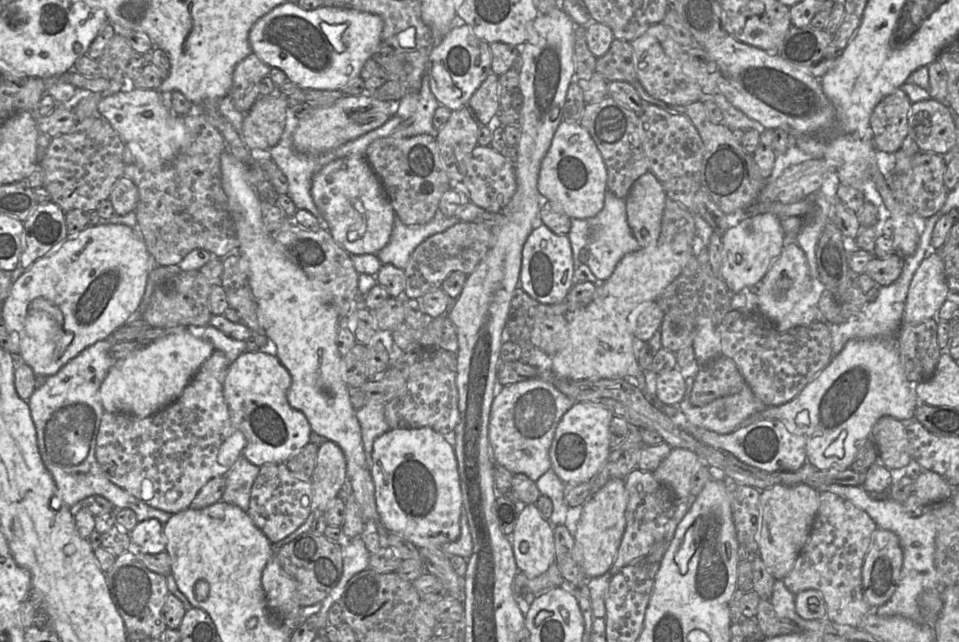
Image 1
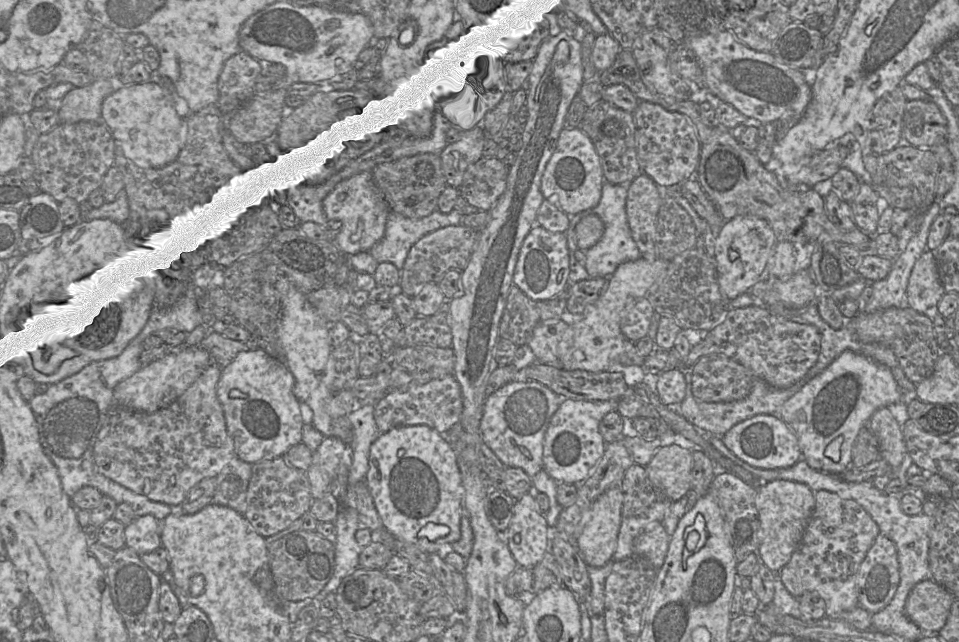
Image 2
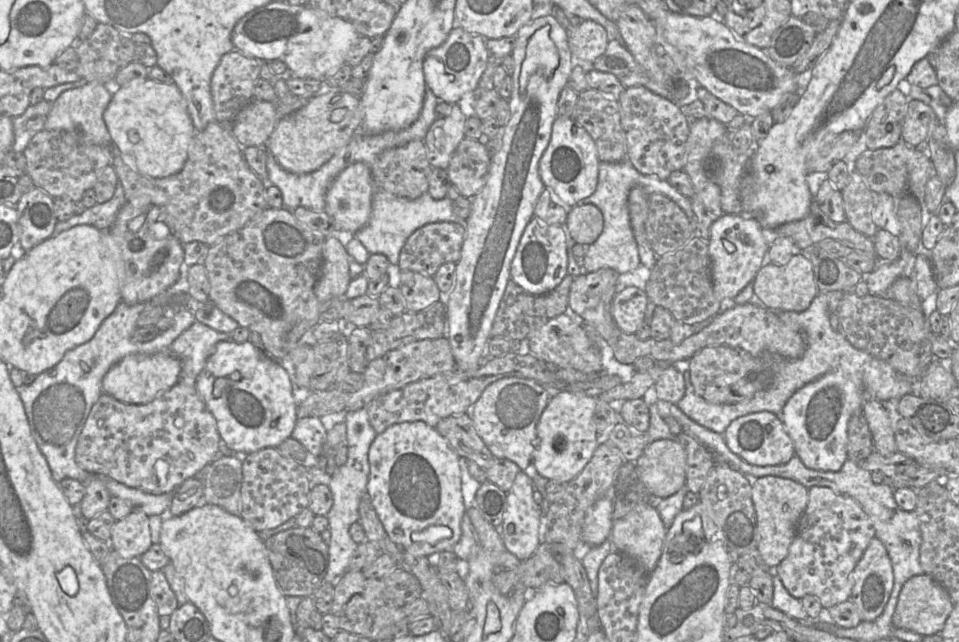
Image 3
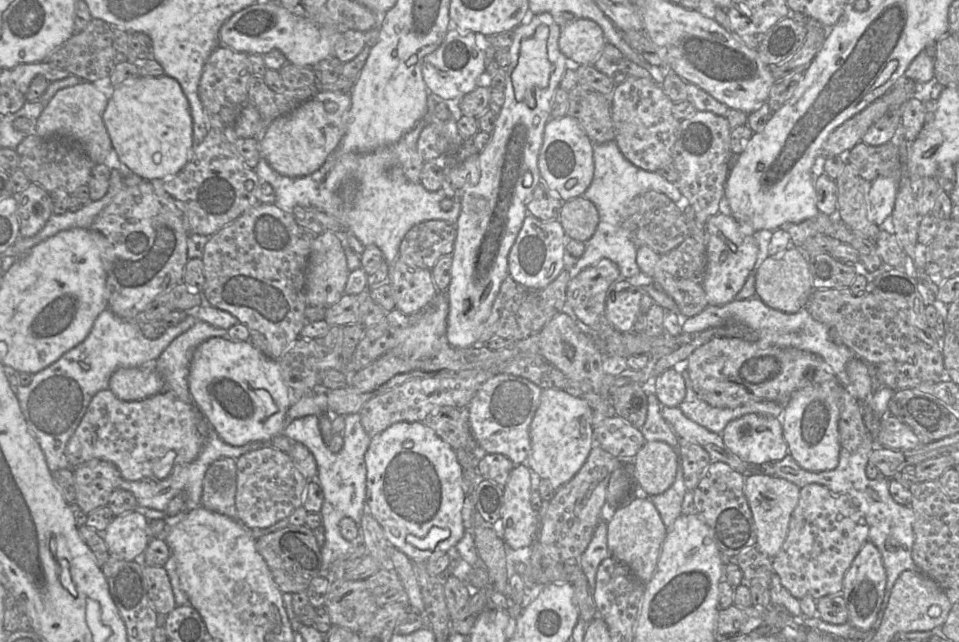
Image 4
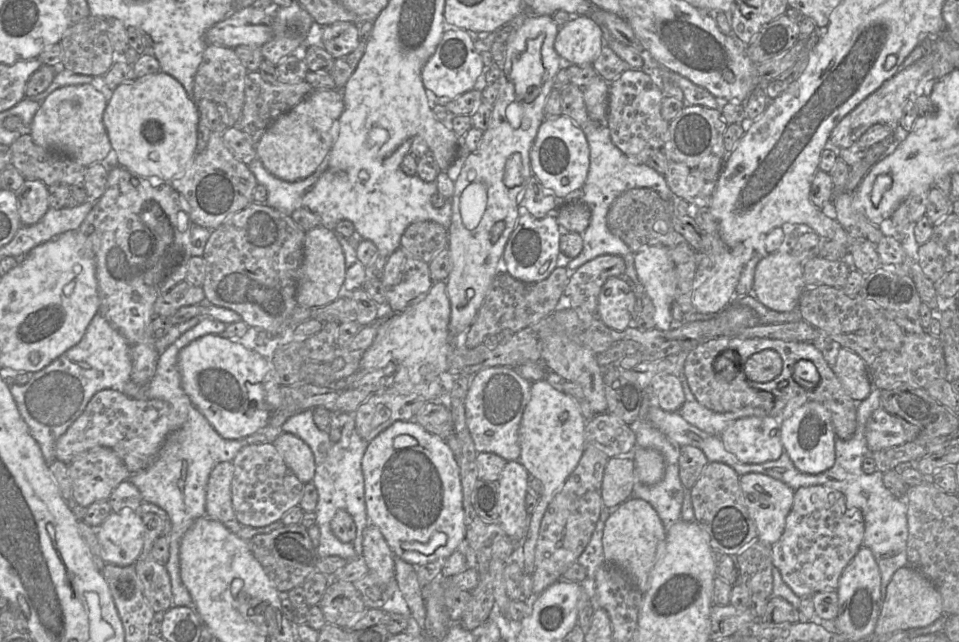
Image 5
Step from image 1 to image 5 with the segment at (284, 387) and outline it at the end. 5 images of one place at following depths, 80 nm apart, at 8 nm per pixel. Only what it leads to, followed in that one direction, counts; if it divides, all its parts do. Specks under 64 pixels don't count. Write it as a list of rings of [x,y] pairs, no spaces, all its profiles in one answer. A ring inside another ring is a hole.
[[[207,334],[185,346],[178,356],[182,387],[211,426],[229,440],[264,428],[281,408],[279,376],[271,360],[223,335]]]

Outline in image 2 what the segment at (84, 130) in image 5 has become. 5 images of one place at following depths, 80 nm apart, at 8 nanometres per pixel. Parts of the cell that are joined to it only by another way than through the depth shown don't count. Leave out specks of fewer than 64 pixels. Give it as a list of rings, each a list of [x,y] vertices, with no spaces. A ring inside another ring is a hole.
[[[97,79],[85,87],[74,88],[61,100],[60,124],[101,122],[102,103],[113,92],[108,79]]]

